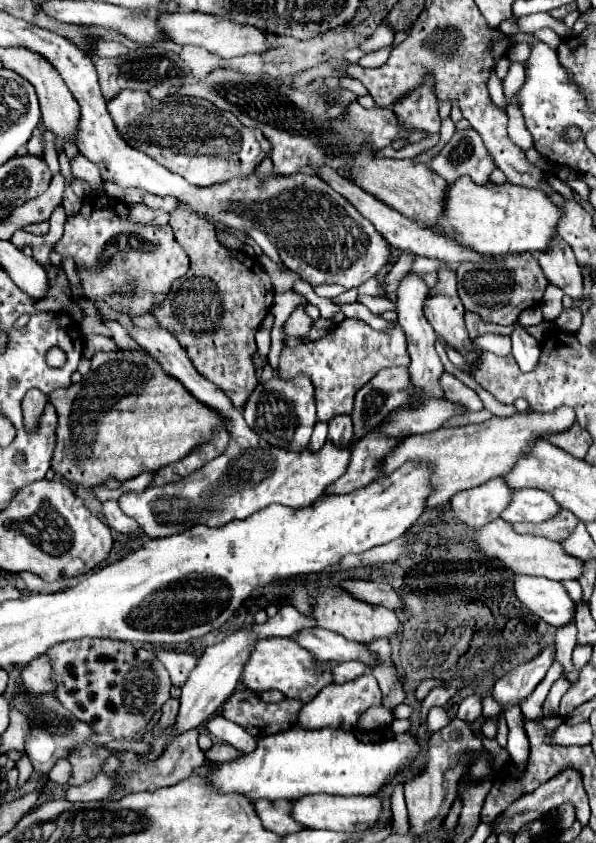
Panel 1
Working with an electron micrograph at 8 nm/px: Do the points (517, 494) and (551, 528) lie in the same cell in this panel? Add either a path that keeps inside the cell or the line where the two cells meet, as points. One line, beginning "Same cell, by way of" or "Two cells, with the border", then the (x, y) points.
Two cells, with the border (514, 525), (519, 522), (541, 523), (542, 521), (546, 521), (546, 519), (550, 519), (550, 517), (557, 515), (558, 511), (561, 511), (561, 508)

